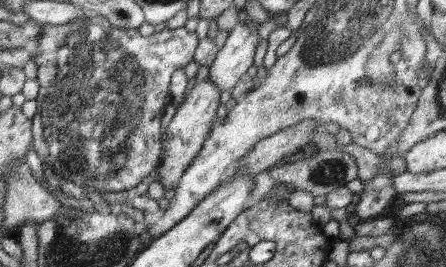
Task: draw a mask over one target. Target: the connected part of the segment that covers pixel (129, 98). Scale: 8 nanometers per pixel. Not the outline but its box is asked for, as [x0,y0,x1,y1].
[32,16,201,193]

